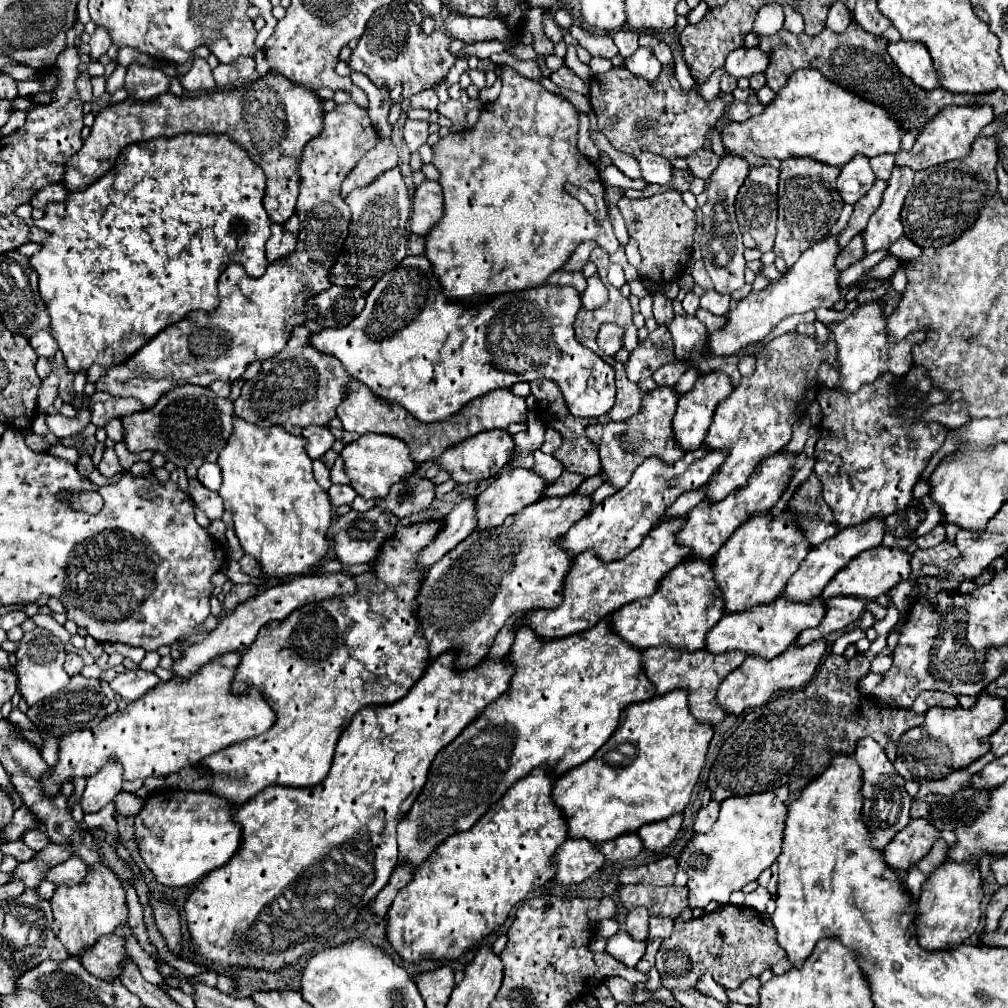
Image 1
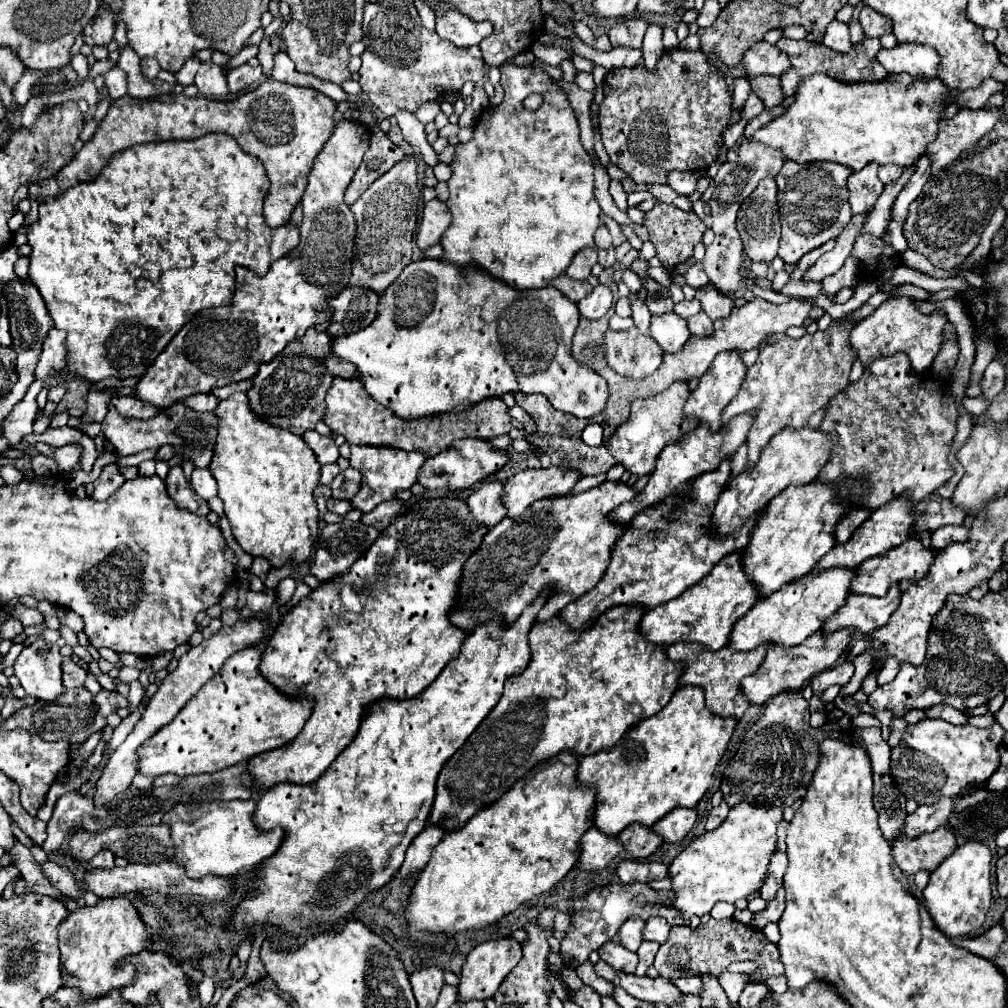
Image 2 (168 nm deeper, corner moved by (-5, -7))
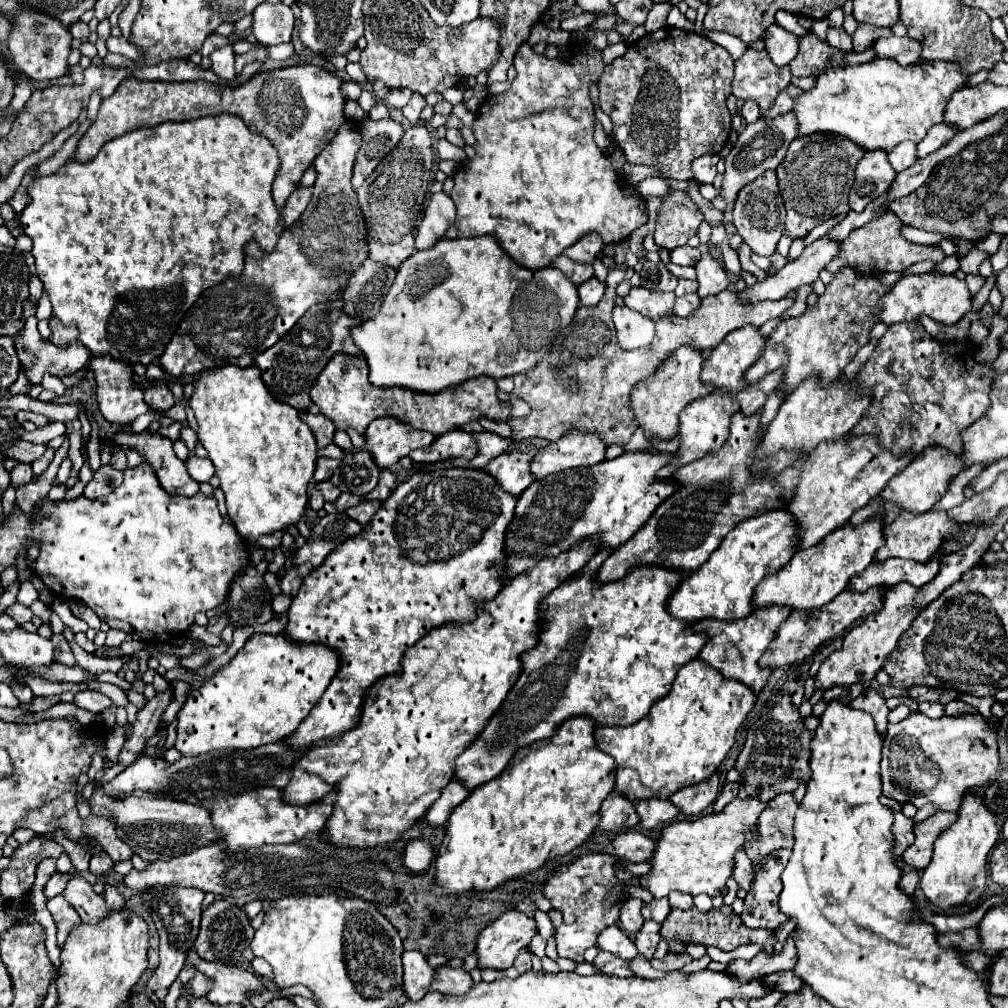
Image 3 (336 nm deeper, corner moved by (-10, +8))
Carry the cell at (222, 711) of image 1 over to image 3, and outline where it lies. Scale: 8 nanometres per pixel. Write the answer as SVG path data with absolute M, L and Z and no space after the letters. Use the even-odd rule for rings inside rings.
M253 634L237 652L231 664L223 666L215 676L207 678L205 686L195 690L177 714L177 742L175 748L183 756L199 756L225 748L257 748L269 742L281 742L297 730L309 710L317 704L321 694L339 670L339 654L323 644L293 642L285 634Z

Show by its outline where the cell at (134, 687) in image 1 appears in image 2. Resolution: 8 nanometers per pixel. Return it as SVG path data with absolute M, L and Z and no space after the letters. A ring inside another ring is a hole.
M104 689L104 691L100 691L100 693L94 697L94 701L98 703L102 715L110 715L110 713L118 711L120 707L130 707L128 699L126 699L124 695L120 695L118 691L106 691L106 689Z

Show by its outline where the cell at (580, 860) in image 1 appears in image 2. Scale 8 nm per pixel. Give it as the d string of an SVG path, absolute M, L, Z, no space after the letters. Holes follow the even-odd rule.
M596 827L588 829L584 837L580 839L580 857L576 867L580 871L598 873L610 865L614 857L622 851L622 845L616 841L616 837L602 835Z

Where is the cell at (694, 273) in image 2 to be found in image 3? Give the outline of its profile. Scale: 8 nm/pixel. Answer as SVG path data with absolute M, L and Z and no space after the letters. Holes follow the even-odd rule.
M687 244L671 250L671 262L679 264L679 266L695 266L699 258L701 258L701 252L697 248L687 246Z

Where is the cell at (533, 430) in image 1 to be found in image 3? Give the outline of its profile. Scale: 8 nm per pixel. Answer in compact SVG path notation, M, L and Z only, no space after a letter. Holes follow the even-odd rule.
M499 394L499 396L501 396L505 402L511 404L511 416L513 416L513 418L523 418L523 416L529 414L529 404L527 404L525 400L521 400L521 398L513 396L513 394Z

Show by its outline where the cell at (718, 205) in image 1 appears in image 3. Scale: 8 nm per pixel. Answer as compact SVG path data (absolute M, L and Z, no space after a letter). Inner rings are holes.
M787 112L787 114L781 114L777 118L771 118L771 120L765 120L765 118L759 118L759 122L755 124L747 124L745 130L739 134L737 138L737 144L733 146L733 150L727 154L725 158L725 182L723 182L723 188L721 188L721 196L733 204L735 198L737 198L737 192L753 182L757 176L761 176L765 170L773 170L781 164L781 160L785 158L785 152L789 148L789 144L799 136L797 132L797 118L793 116L793 112Z

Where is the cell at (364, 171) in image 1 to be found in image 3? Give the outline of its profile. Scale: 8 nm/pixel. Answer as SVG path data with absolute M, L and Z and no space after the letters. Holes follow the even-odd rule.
M367 118L361 122L359 132L363 136L363 142L357 152L355 166L353 166L355 190L367 180L367 176L377 168L377 164L395 148L395 144L399 142L403 134L403 128L391 118L383 118L377 122Z

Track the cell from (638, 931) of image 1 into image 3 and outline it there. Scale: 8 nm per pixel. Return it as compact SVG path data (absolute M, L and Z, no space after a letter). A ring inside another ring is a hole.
M625 900L625 904L621 906L621 914L619 914L619 926L629 932L635 934L639 932L641 924L643 924L643 916L641 916L641 900Z

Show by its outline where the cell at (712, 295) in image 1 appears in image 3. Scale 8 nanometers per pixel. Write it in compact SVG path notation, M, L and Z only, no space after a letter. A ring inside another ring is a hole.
M709 252L703 254L701 260L695 264L695 272L697 272L697 282L699 282L697 294L699 294L701 298L719 294L721 290L729 288L729 284L731 284L729 274L727 274L725 268L721 266L721 262L715 260Z

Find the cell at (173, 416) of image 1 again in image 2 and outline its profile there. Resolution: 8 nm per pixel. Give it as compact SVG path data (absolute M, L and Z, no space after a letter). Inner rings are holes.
M174 403L172 407L160 411L152 419L126 419L114 407L108 407L108 415L102 421L104 437L116 447L120 455L140 453L144 449L158 449L162 445L172 445L174 453L182 461L190 461L194 467L210 467L212 447L216 447L216 413L200 413L184 403Z

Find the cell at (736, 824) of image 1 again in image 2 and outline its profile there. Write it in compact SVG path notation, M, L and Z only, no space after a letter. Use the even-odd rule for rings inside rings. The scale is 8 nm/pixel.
M738 803L730 809L724 823L710 833L696 837L670 865L672 891L676 899L672 905L680 909L686 919L706 915L718 901L736 903L742 897L758 891L768 877L770 857L776 853L776 831L784 821L782 807L758 807Z

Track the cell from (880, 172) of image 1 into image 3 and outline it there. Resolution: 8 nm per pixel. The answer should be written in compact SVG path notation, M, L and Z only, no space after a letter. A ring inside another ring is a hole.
M909 140L897 144L897 148L889 152L889 162L897 172L903 172L905 168L909 168L915 160L917 160L917 144Z

